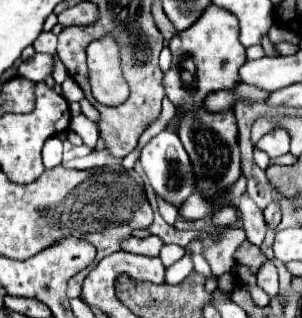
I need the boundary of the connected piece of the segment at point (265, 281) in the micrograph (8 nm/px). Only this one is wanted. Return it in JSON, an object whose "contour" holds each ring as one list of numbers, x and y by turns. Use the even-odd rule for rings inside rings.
{"contour":[[268,260,260,270,258,270,258,286,270,296,274,298,278,294,278,272,272,260]]}

